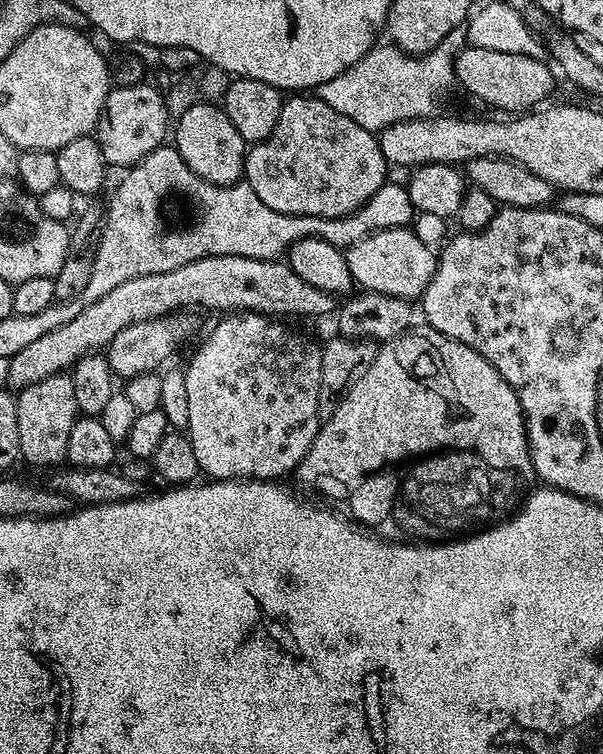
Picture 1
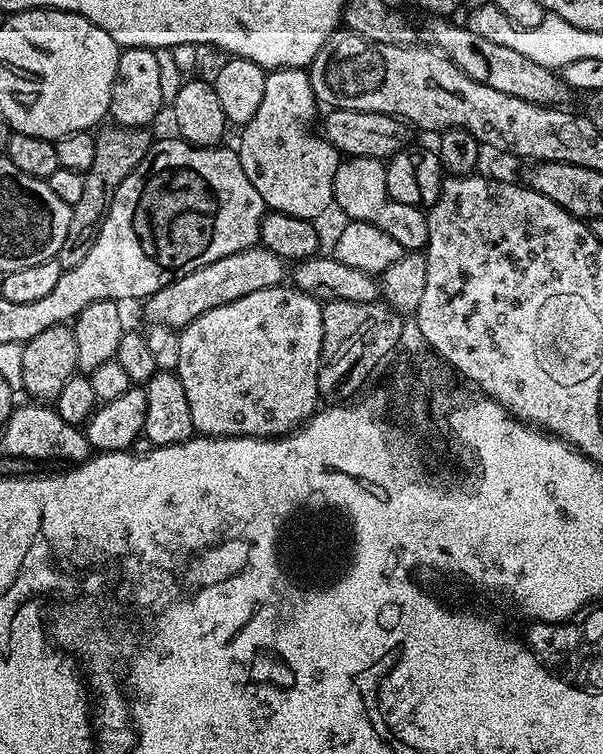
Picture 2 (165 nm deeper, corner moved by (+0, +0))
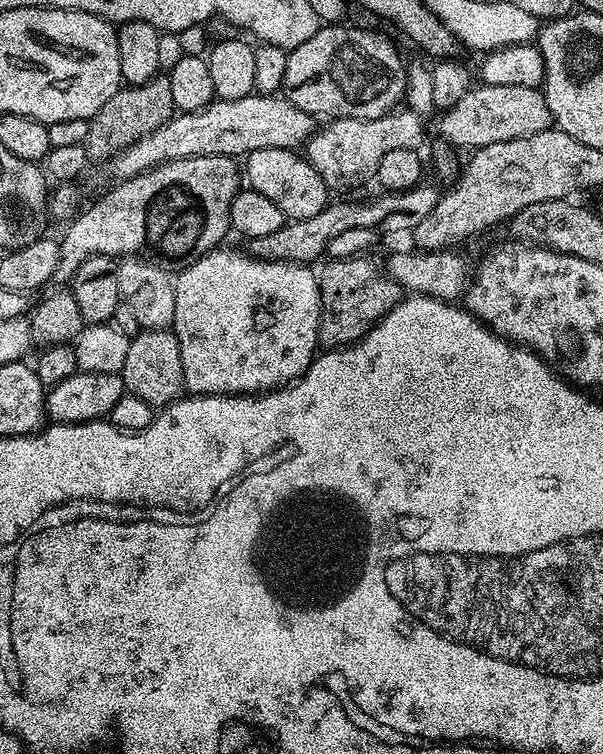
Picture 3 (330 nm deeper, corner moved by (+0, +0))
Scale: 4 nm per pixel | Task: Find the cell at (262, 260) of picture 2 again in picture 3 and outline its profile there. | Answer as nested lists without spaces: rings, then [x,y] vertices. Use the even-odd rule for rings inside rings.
[[[421,182],[413,186],[405,192],[389,192],[387,194],[379,194],[373,200],[364,200],[359,204],[356,200],[344,200],[348,198],[340,198],[337,202],[329,203],[318,214],[314,214],[314,218],[302,218],[301,220],[293,220],[285,222],[281,228],[274,230],[274,234],[262,234],[262,238],[257,240],[249,239],[246,247],[247,255],[254,256],[258,260],[277,260],[278,262],[290,262],[291,264],[307,264],[311,265],[312,260],[316,260],[321,255],[327,253],[330,242],[334,242],[334,238],[338,238],[338,234],[343,234],[345,230],[370,230],[377,234],[383,232],[404,232],[411,233],[414,226],[418,226],[418,222],[422,222],[422,218],[426,218],[430,214],[430,210],[434,210],[434,206],[438,206],[442,195],[441,189],[436,189],[434,185]]]

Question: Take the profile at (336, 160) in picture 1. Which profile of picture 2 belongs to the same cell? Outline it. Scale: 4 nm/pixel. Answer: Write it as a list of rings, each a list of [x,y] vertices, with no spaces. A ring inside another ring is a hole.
[[[277,68],[266,75],[266,91],[258,105],[258,114],[239,129],[240,144],[238,151],[242,170],[246,178],[262,194],[265,205],[271,211],[290,214],[294,218],[315,221],[329,207],[333,207],[335,172],[342,161],[341,153],[323,135],[312,133],[312,119],[316,116],[318,101],[307,71],[302,68]]]

